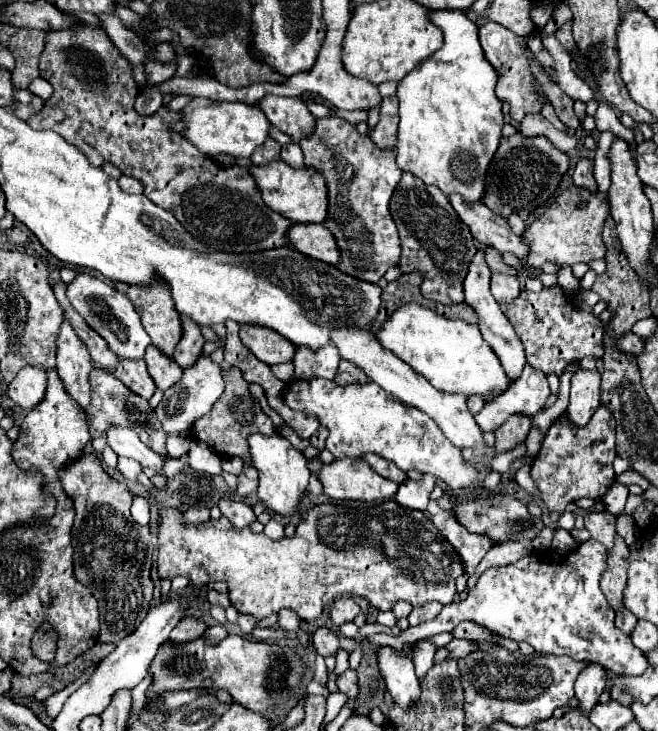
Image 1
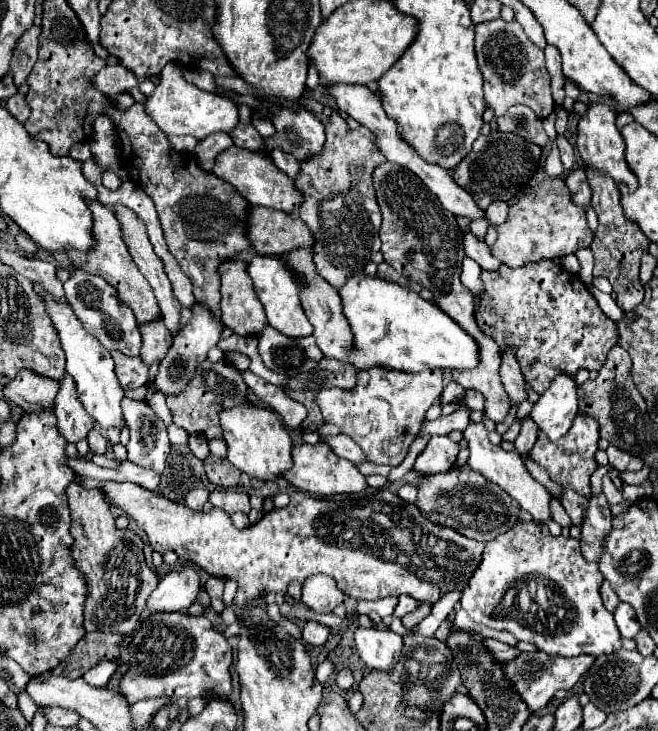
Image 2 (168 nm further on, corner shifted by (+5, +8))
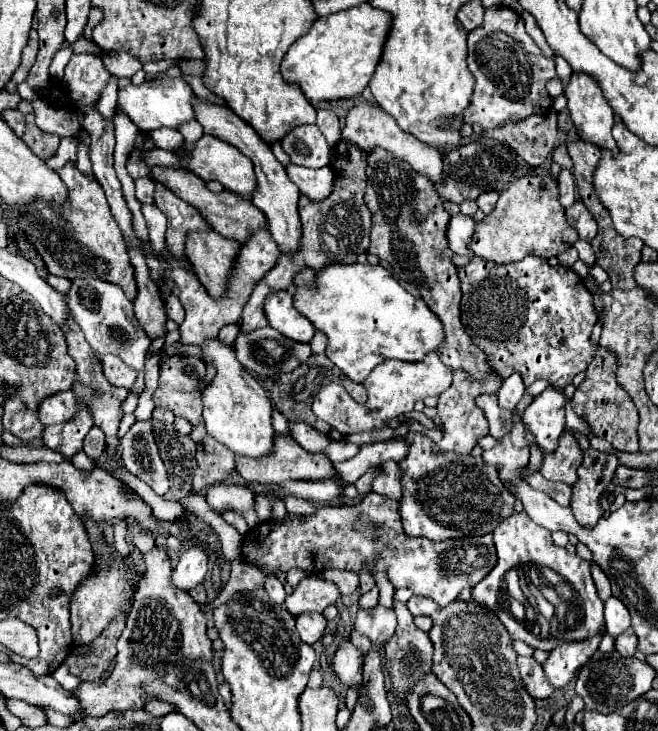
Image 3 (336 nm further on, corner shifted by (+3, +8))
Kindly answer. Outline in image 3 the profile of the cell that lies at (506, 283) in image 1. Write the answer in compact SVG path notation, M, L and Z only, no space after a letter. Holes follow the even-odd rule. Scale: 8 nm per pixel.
M462 213L450 215L448 227L446 227L446 237L448 237L448 247L458 253L458 255L468 255L472 257L468 249L468 241L474 235L474 219Z

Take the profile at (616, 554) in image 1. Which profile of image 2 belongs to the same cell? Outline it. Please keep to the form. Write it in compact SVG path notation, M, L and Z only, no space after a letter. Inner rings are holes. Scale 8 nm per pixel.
M604 495L590 497L590 505L586 509L586 517L582 523L582 555L590 563L598 563L602 555L602 545L606 541L606 533L612 529L612 513Z

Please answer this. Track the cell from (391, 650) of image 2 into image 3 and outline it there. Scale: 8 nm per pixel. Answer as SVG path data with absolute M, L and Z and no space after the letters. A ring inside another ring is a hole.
M376 605L372 609L358 609L354 627L360 633L368 635L374 647L382 649L396 631L396 615L392 609L386 609L382 605Z

